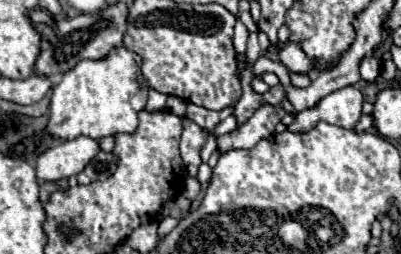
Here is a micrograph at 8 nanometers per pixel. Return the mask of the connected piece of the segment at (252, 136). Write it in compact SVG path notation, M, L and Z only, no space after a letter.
M260 107L244 125L218 137L218 151L228 153L232 149L252 149L260 139L266 139L274 133L274 127L282 121L284 113L286 111L282 107Z

